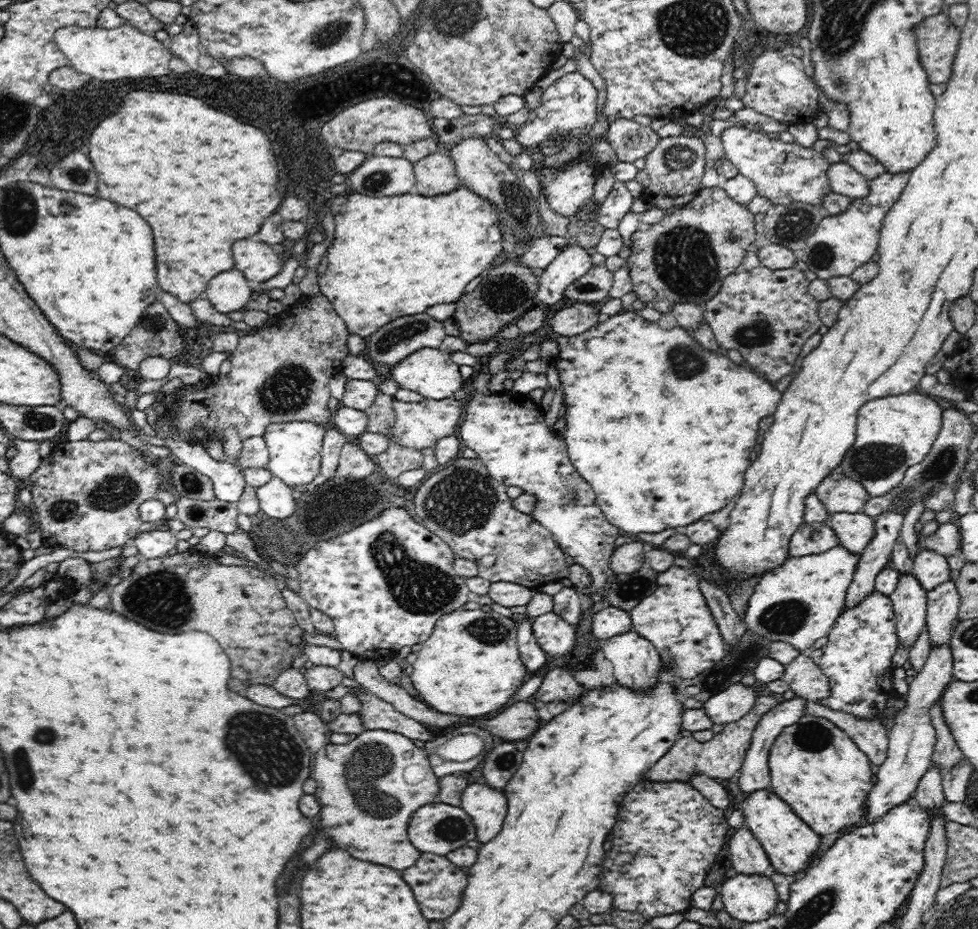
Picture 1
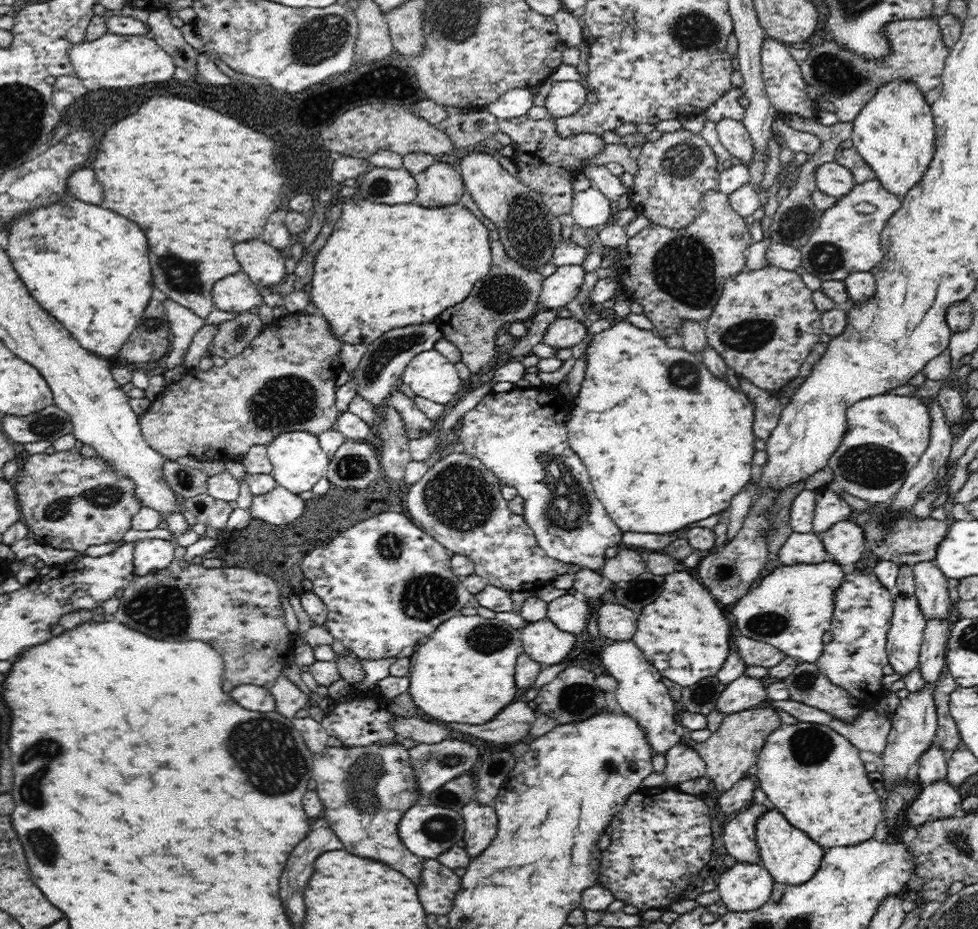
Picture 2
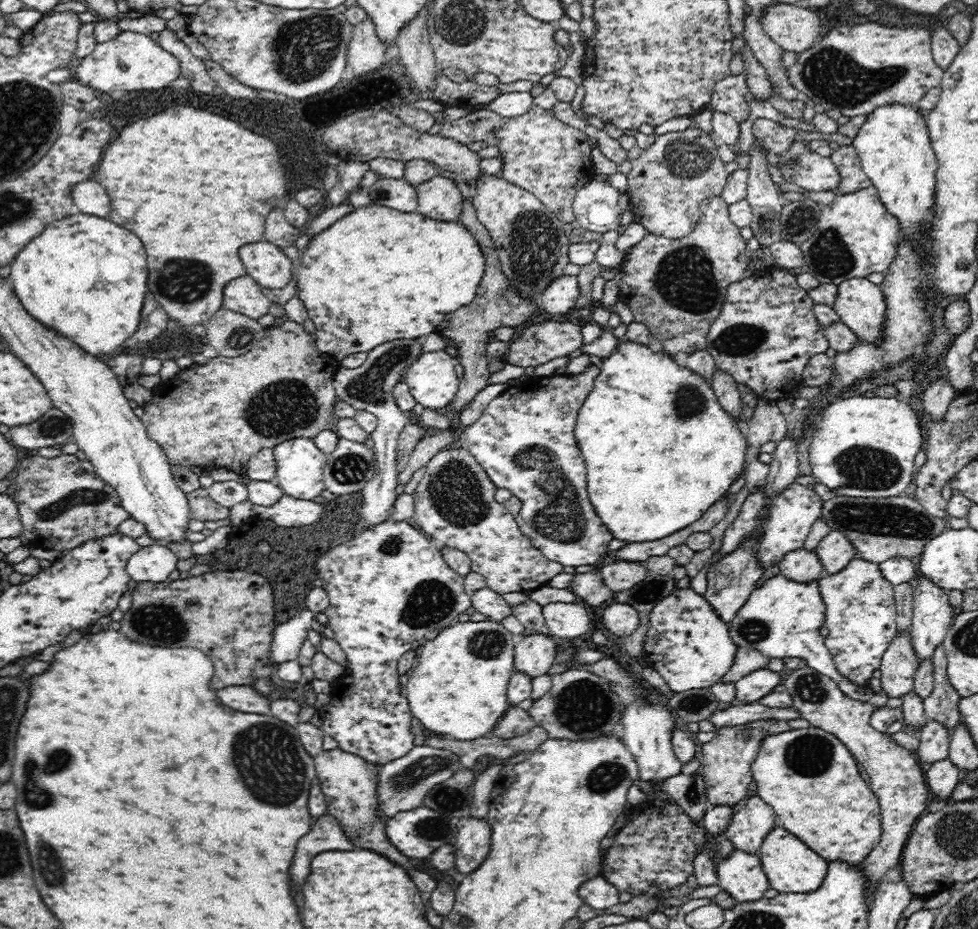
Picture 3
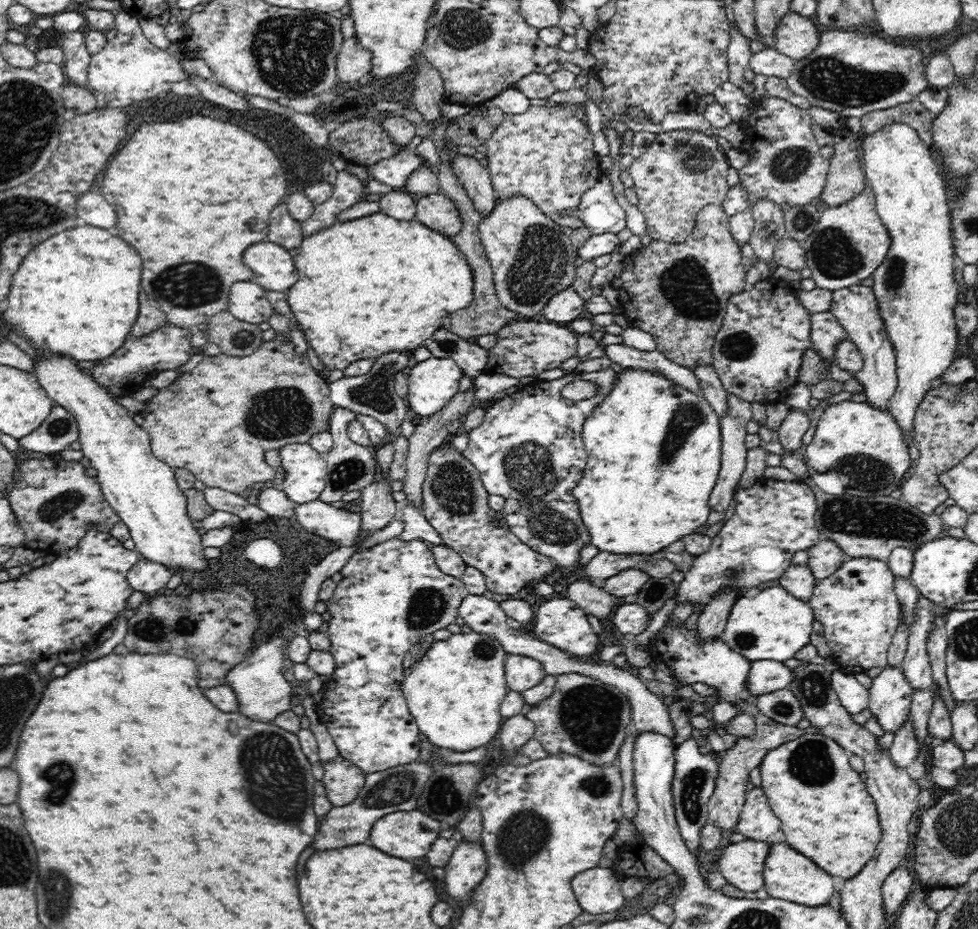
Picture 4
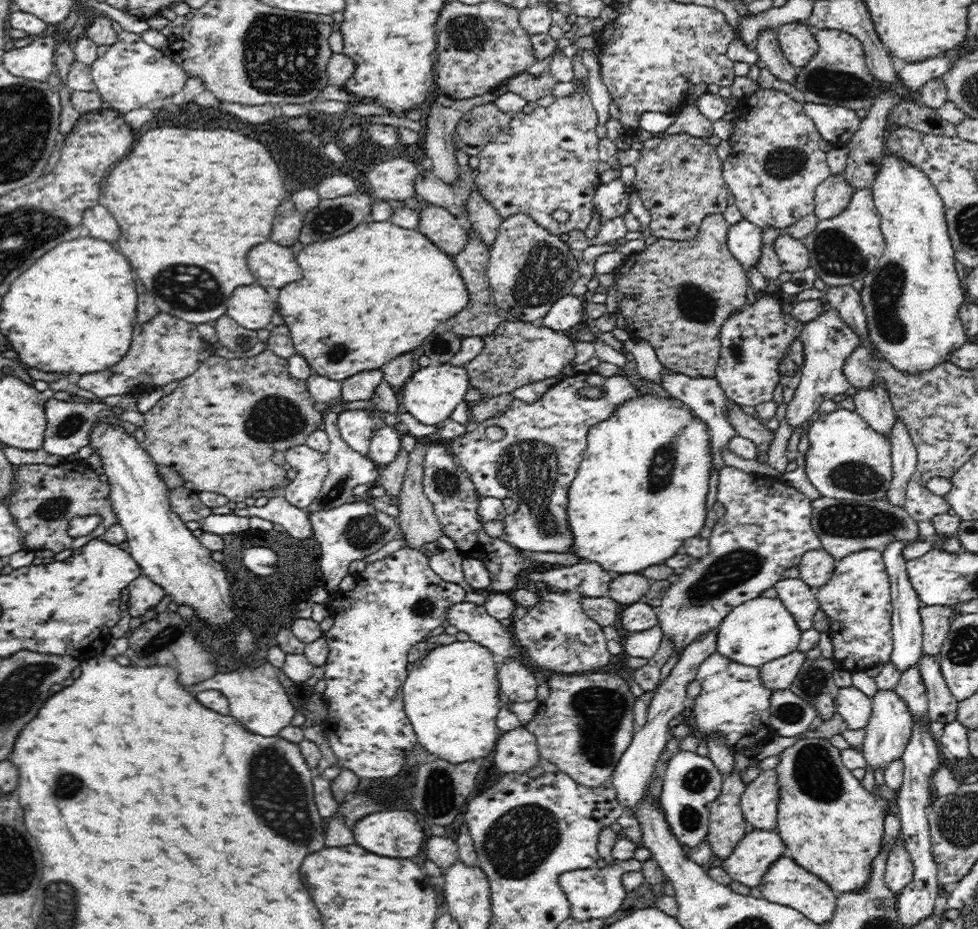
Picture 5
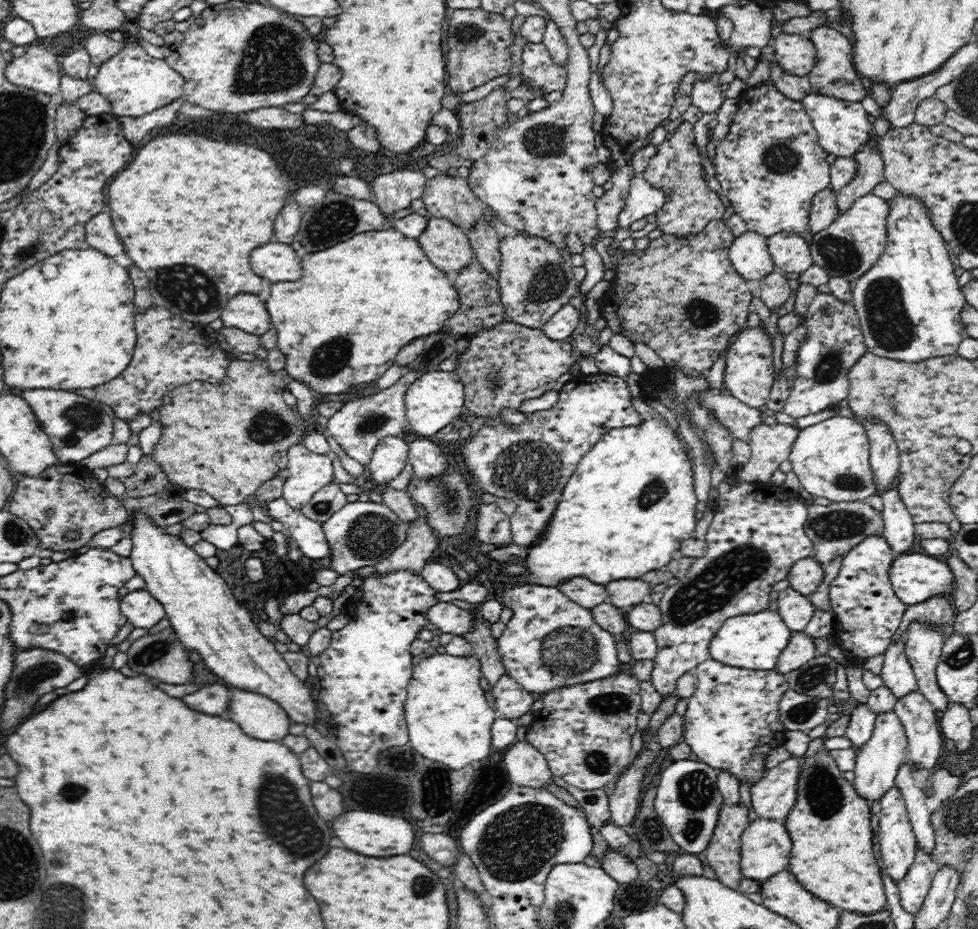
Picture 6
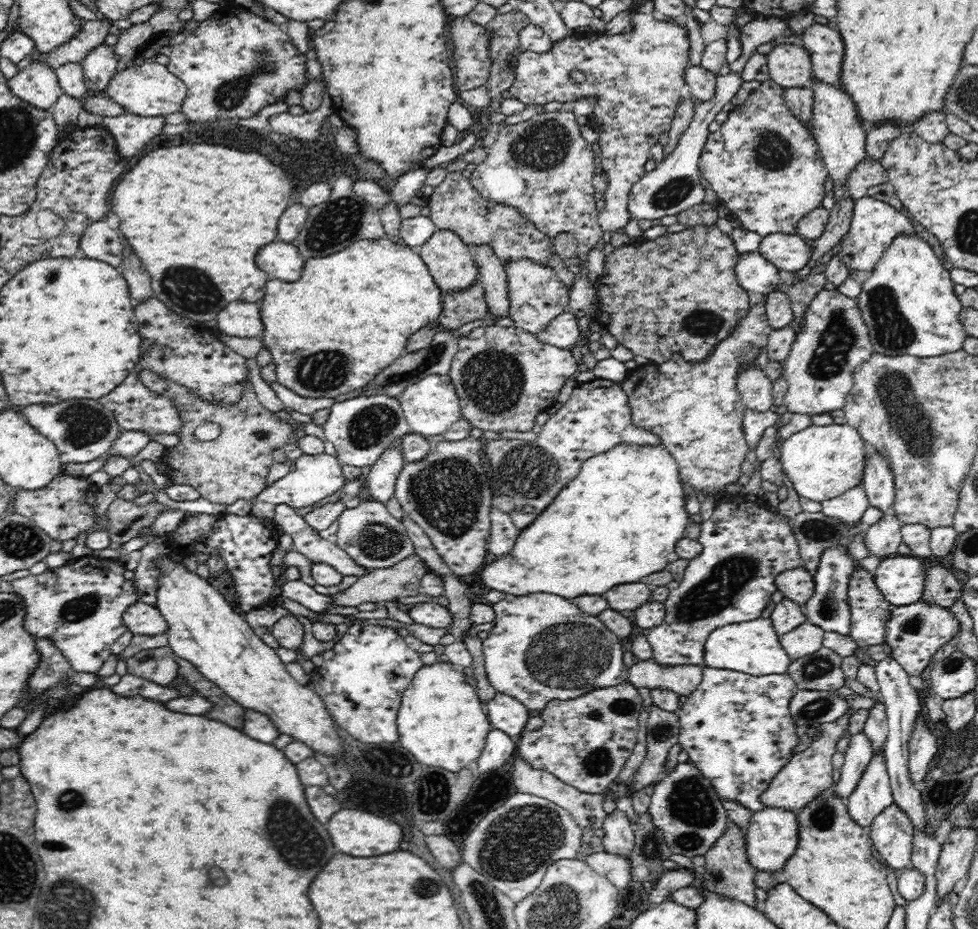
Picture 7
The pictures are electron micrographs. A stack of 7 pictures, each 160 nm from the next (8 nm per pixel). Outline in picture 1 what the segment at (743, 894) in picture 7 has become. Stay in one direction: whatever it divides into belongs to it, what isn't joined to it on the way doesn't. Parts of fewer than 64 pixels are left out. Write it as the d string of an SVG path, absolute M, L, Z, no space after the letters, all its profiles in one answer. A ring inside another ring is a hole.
M772 695L759 696L748 714L745 714L740 720L724 724L723 730L714 733L712 739L706 742L699 742L688 734L680 736L668 749L668 752L648 770L646 780L652 782L682 781L690 778L696 772L713 779L726 780L732 778L744 762L747 750L751 745L752 735L760 719L777 704L778 702Z

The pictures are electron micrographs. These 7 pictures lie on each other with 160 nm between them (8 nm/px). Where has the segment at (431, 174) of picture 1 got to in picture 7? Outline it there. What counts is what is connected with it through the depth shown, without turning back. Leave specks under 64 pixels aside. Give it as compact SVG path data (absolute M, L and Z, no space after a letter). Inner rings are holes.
M437 230L417 251L443 293L463 291L478 282L470 248L456 233Z

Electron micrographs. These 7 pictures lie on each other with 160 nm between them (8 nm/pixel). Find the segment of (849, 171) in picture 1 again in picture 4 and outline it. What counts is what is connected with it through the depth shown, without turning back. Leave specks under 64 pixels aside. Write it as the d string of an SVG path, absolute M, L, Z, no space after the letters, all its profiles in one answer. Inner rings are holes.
M767 95L763 100L752 100L750 114L738 121L744 138L737 148L747 152L749 158L749 162L738 170L739 184L746 191L748 210L758 201L768 199L780 207L782 214L786 214L790 209L812 203L814 198L820 196L829 174L830 162L821 155L821 147L812 133L812 123L808 109L800 109L782 98Z

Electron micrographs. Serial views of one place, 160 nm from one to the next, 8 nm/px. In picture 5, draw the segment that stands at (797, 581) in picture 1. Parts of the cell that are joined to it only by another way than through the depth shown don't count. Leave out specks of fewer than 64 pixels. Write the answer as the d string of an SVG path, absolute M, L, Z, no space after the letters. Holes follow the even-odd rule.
M758 597L731 610L717 631L717 652L735 663L760 667L797 650L803 631L796 625L790 611L776 598ZM855 687L839 688L837 712L844 717L848 730L864 729L872 712L872 699Z

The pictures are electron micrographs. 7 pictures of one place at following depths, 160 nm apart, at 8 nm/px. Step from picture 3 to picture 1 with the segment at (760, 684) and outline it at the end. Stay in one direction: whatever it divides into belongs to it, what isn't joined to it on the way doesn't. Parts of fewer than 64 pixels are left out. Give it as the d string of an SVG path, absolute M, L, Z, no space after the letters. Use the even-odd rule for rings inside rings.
M741 682L730 685L715 694L703 704L706 714L716 724L728 724L740 720L754 706L758 685L744 685Z

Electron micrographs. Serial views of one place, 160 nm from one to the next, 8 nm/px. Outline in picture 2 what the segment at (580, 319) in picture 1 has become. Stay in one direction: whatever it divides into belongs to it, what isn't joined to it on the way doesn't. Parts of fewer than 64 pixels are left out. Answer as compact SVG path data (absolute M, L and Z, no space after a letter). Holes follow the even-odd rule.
M558 317L545 330L541 342L555 348L572 348L586 338L586 328L576 318Z

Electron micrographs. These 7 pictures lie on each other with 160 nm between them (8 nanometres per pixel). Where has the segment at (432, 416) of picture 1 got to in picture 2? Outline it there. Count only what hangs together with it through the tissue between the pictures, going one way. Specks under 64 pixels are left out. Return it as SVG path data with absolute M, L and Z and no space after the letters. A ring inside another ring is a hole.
M396 390L387 398L387 404L390 407L394 407L396 411L400 413L400 416L404 419L405 428L407 428L407 435L410 439L420 438L418 430L430 430L435 433L437 426L434 421L430 421L424 411L418 408L418 405L413 399L406 396L402 391Z

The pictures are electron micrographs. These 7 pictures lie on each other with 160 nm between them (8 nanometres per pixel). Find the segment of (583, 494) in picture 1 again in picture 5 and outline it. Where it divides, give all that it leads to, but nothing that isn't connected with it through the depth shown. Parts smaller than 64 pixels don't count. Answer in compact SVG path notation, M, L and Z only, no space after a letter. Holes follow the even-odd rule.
M578 372L573 376L566 376L565 379L560 381L556 381L553 386L542 396L538 402L534 402L534 404L527 404L518 399L514 399L512 404L501 414L496 415L495 417L488 418L488 420L482 420L482 422L478 423L478 426L475 430L468 431L459 437L455 437L450 440L450 443L447 446L450 449L452 455L457 459L457 463L468 473L468 477L472 479L472 483L474 483L475 489L478 493L482 494L484 497L494 497L494 498L512 498L515 500L519 507L519 511L507 515L504 523L504 534L500 537L503 542L510 544L520 550L530 550L532 552L552 552L552 553L566 553L573 546L573 537L572 532L569 528L567 522L567 500L568 500L568 490L570 488L570 484L572 484L572 480L574 480L574 476L576 476L576 470L580 466L580 462L582 462L585 450L587 449L587 436L591 426L595 424L600 424L600 422L604 422L608 420L614 413L615 410L618 410L620 406L622 406L626 401L632 400L639 395L639 392L632 385L630 381L628 381L628 377L625 377L624 374L613 375L610 377L604 377L597 372ZM590 387L598 387L600 389L600 396L594 396L594 398L588 398L583 395L583 390ZM488 426L500 426L500 428L504 429L504 437L501 440L490 440L486 437L486 428Z

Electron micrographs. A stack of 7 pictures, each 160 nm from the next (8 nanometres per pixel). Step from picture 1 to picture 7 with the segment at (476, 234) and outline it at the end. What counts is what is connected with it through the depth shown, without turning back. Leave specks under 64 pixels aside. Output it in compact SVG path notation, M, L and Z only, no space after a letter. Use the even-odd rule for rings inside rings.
M385 237L356 241L348 248L326 258L308 259L305 261L301 277L294 284L284 284L284 281L272 278L269 280L270 282L265 286L265 295L260 306L260 319L262 319L261 346L266 348L272 355L277 382L304 398L332 398L339 400L353 395L356 389L366 386L380 370L390 366L396 358L400 358L400 352L406 348L408 338L426 324L432 324L434 320L440 317L443 308L441 301L443 292L434 282L433 276L429 273L426 263L424 263L418 251L402 242L394 243L392 239Z

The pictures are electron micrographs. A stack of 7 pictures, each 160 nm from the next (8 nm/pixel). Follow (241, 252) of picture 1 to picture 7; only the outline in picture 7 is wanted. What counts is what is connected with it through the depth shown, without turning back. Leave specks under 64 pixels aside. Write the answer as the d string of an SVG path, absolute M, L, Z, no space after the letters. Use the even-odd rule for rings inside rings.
M272 242L256 254L258 268L268 272L272 279L284 282L296 282L303 273L305 261L298 247L288 242Z

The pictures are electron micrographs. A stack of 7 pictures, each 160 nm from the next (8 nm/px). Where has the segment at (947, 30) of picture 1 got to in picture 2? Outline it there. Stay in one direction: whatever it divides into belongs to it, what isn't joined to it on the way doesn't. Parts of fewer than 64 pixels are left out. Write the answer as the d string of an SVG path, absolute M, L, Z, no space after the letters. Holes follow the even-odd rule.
M924 17L896 22L884 26L883 38L890 46L889 54L878 59L864 59L862 55L850 53L844 45L826 39L809 49L808 57L799 62L806 86L814 86L817 97L823 97L836 107L836 116L842 122L853 121L862 108L878 94L882 85L902 79L910 81L924 95L941 84L941 77L949 49L944 45L936 18Z

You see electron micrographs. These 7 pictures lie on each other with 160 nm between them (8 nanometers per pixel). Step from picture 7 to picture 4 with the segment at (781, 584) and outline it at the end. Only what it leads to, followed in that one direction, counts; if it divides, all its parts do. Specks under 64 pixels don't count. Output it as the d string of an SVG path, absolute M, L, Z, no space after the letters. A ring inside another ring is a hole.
M821 540L808 551L807 565L817 581L829 578L842 563L848 559L847 555L832 541Z

